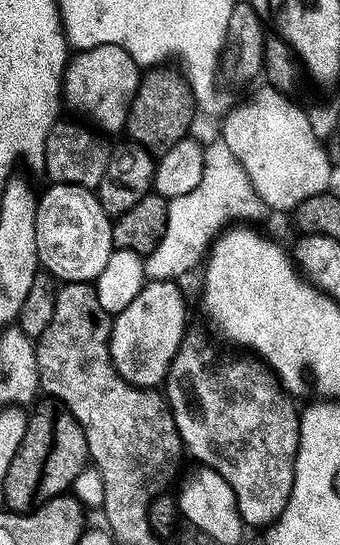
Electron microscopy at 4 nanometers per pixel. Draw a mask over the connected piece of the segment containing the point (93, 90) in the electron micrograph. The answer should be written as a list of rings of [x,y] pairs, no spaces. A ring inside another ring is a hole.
[[[94,46],[77,52],[80,53],[77,56],[75,53],[64,67],[63,107],[67,111],[69,108],[76,115],[73,117],[87,122],[93,129],[99,130],[101,133],[116,132],[119,128],[121,131],[127,125],[128,108],[132,105],[132,99],[140,85],[141,65],[136,64],[134,58],[130,54],[126,54],[126,50],[122,50],[122,46]]]

